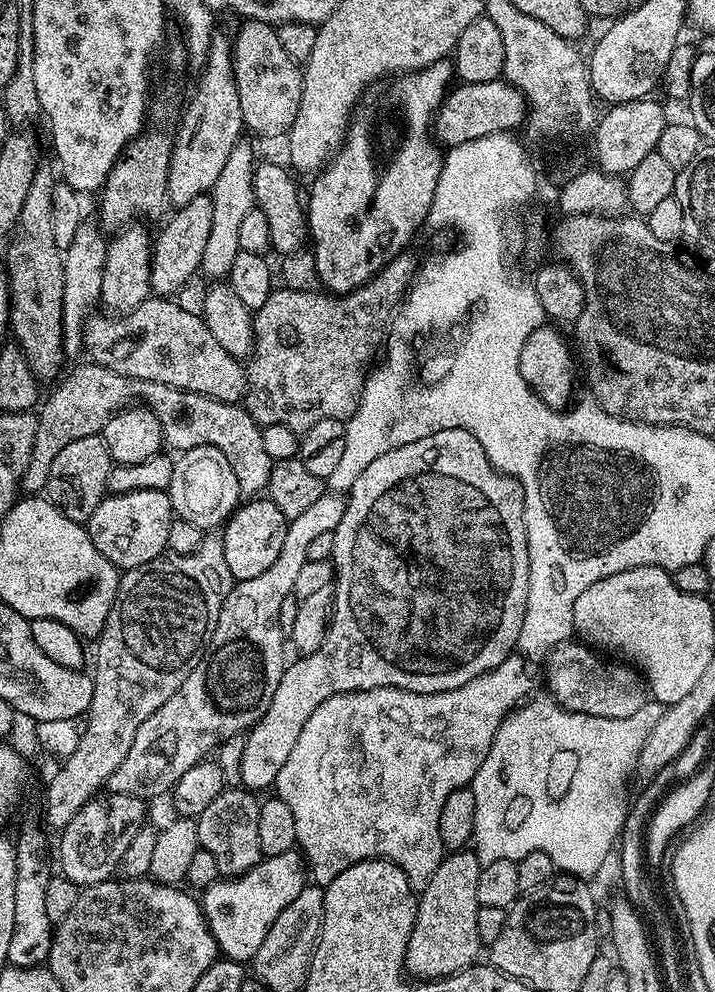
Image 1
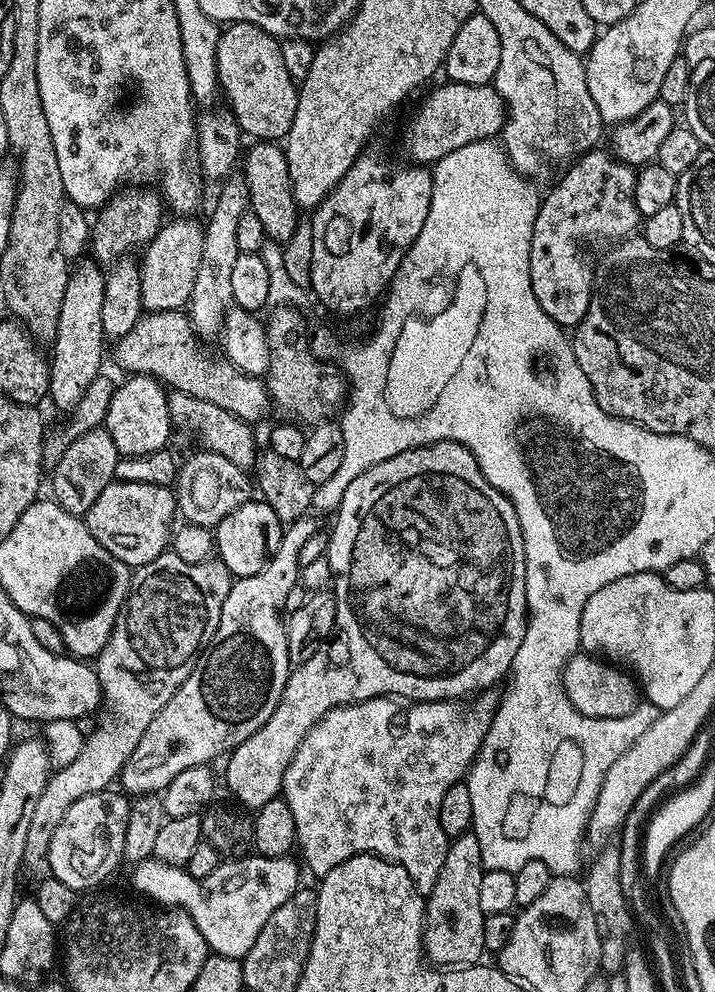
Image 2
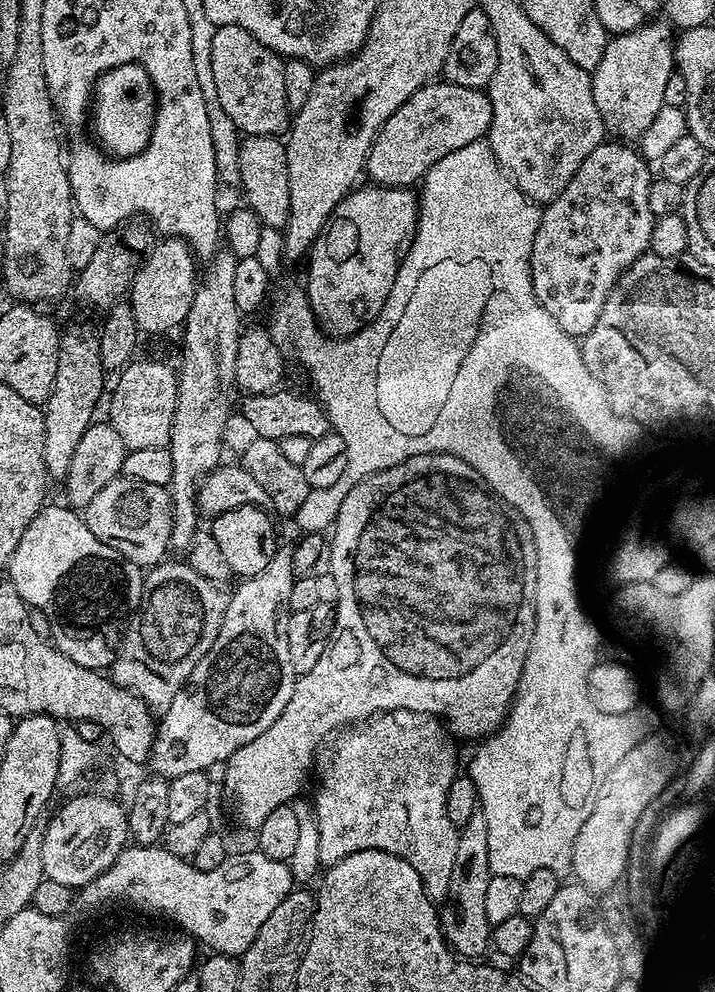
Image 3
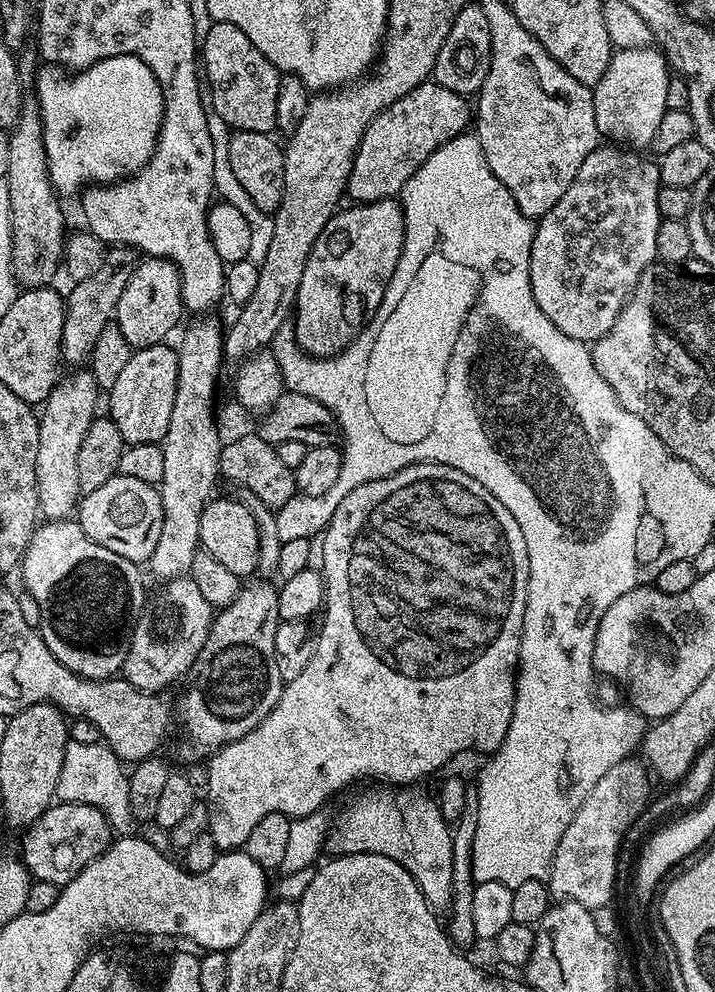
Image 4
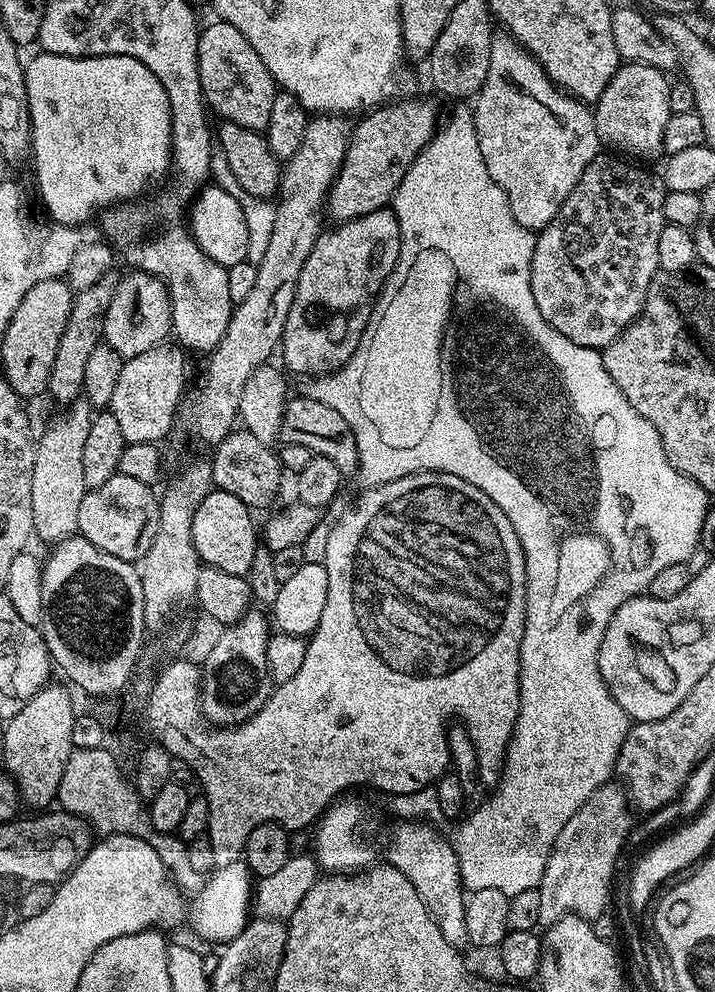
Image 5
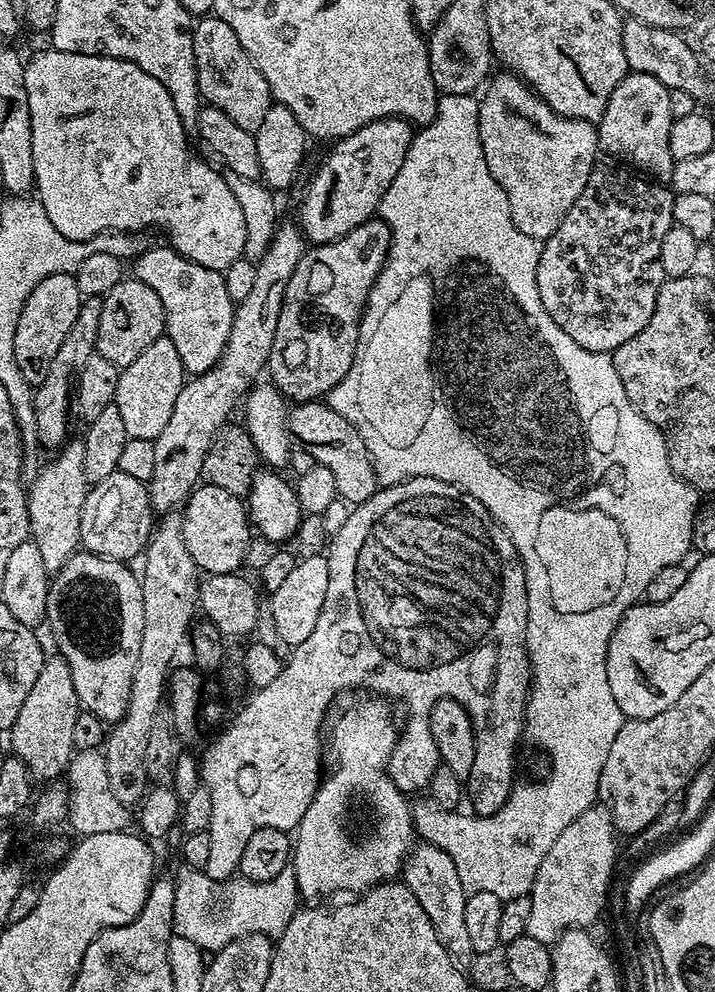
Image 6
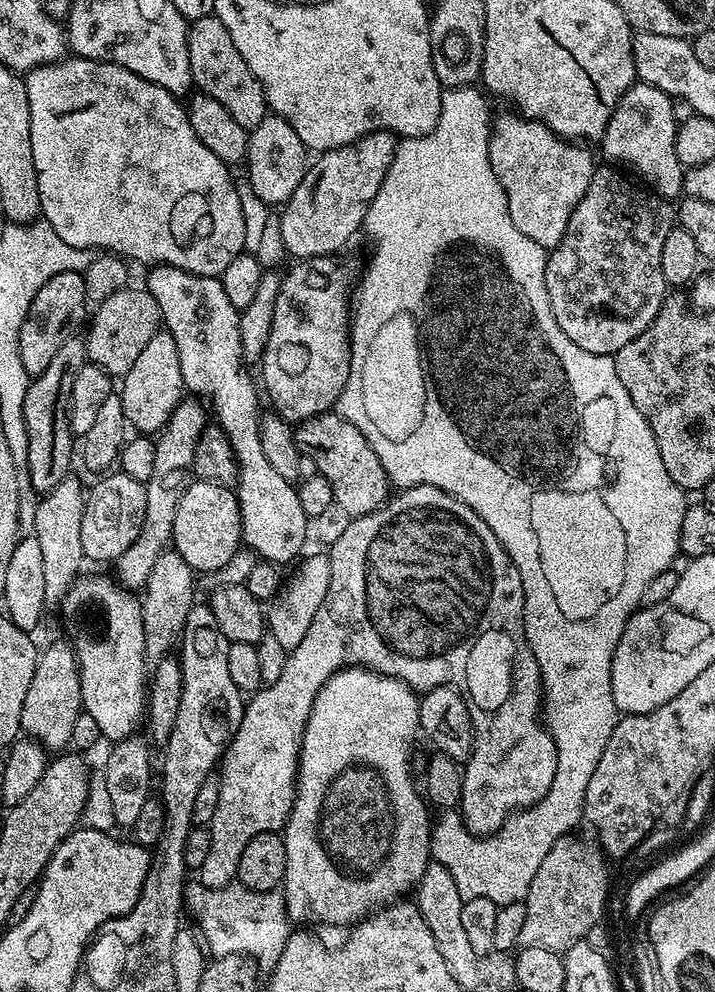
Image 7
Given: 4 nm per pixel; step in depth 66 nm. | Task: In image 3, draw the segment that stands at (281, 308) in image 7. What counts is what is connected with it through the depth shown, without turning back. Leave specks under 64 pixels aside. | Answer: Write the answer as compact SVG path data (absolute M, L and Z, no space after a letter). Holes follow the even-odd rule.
M357 187L343 196L338 206L334 206L328 221L324 223L324 229L316 235L306 260L308 304L312 307L312 313L316 315L317 325L332 338L353 336L359 328L376 319L376 315L382 310L394 286L394 278L397 270L400 269L402 253L407 249L412 235L416 233L416 220L420 217L418 196L411 187L367 187Z

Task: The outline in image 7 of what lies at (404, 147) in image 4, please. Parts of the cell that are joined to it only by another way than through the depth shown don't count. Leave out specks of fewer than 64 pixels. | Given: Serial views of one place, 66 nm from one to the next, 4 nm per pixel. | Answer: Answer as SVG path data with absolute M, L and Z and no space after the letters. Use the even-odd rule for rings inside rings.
M389 131L371 132L362 138L358 138L352 144L347 144L341 148L335 148L329 152L319 153L319 155L317 155L315 159L311 161L307 174L302 178L302 182L298 182L298 190L294 190L294 194L292 197L290 197L288 203L283 205L281 212L284 213L282 213L280 216L280 240L282 243L284 243L285 250L288 251L290 255L292 255L292 258L295 258L296 260L309 260L315 256L326 256L329 258L335 257L335 252L342 251L343 248L351 242L352 235L354 235L356 231L359 233L361 229L363 229L364 219L370 210L370 202L374 202L374 194L378 194L378 186L382 186L382 182L386 178L386 170L390 170L390 162L396 153L397 143L397 137Z

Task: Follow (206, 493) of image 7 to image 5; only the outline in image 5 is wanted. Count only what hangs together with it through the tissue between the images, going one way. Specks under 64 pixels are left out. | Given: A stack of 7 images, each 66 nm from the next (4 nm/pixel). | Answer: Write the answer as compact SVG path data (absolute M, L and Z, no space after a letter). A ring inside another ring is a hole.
M209 494L202 498L198 510L194 510L194 550L198 550L201 561L207 567L226 570L226 574L238 574L247 577L248 569L254 562L258 547L258 524L248 520L250 509L241 504L238 498L223 494Z

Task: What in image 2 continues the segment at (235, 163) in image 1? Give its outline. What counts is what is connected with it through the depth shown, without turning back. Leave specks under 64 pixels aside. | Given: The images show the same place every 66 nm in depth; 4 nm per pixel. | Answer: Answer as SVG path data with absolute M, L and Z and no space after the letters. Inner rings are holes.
M228 178L219 185L220 197L216 200L216 205L212 208L212 217L204 224L204 237L202 238L202 262L198 262L198 274L194 277L194 290L192 297L186 305L186 315L192 322L192 329L201 338L219 337L221 328L224 327L224 315L229 308L233 307L232 291L230 290L230 277L234 274L234 262L238 259L240 247L238 246L238 221L244 212L249 211L248 191L243 178Z

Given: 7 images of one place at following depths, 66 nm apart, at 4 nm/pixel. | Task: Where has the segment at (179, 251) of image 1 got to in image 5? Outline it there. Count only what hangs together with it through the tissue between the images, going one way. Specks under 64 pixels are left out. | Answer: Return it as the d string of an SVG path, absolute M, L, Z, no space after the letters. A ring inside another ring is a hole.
M129 271L129 276L120 276L116 282L114 298L110 298L110 310L106 310L103 343L124 357L134 358L150 346L158 346L169 339L172 331L170 294L163 280L149 272Z

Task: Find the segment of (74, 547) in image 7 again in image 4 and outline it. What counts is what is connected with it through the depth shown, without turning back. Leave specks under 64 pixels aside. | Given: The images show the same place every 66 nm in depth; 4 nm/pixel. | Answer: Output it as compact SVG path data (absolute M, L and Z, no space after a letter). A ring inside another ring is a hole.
M76 370L73 376L57 379L52 393L39 409L38 458L36 459L36 489L40 499L40 516L45 521L66 520L77 511L78 497L78 449L86 430L97 419L96 403L101 403L102 390L97 386L90 370Z

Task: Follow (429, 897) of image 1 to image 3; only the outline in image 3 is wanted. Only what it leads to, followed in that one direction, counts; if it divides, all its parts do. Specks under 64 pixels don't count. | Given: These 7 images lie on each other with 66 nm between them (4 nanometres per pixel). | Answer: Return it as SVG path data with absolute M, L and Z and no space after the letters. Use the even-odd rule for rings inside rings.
M473 818L469 824L459 829L456 837L454 862L448 879L448 894L446 903L443 905L445 908L441 907L438 912L440 930L444 933L445 941L464 958L481 957L478 955L484 951L487 953L490 948L490 925L480 911L480 897L484 895L487 881L484 859L484 821Z

